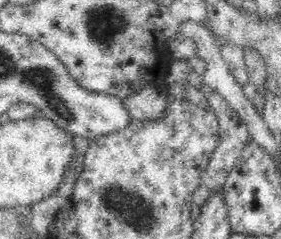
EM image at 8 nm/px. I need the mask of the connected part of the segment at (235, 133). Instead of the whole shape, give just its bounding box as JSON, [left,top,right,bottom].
[199,82,250,193]

